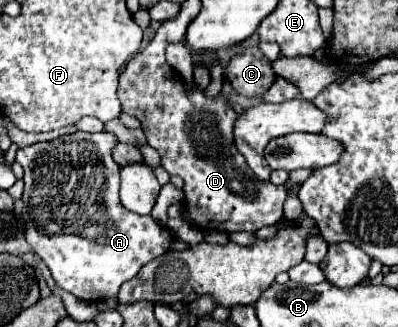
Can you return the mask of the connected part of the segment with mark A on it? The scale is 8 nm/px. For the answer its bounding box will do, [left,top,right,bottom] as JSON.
[16,133,172,301]

